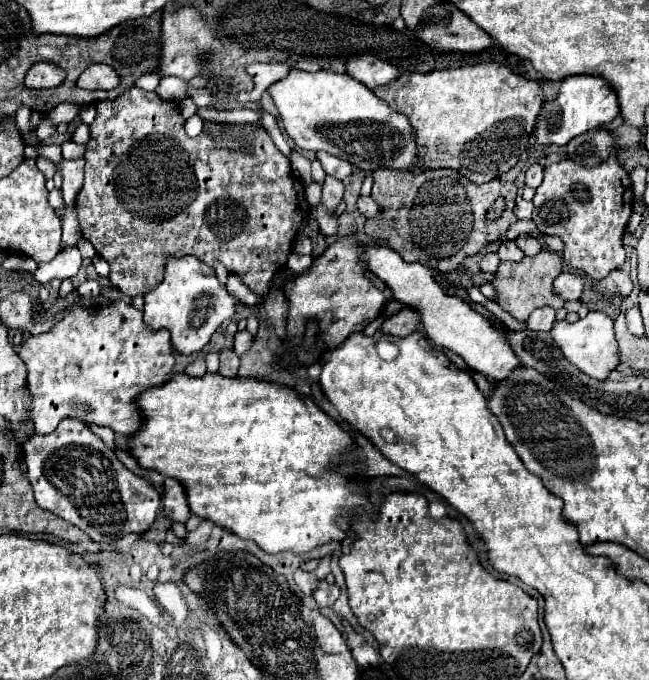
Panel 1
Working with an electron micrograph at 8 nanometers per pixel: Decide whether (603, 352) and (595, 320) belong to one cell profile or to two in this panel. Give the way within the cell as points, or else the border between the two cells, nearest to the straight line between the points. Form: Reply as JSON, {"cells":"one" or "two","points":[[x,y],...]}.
{"cells":"one","points":[[602,337]]}

